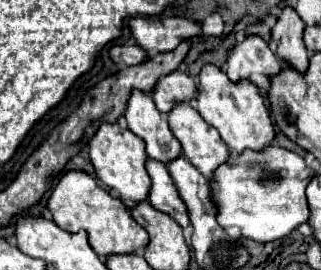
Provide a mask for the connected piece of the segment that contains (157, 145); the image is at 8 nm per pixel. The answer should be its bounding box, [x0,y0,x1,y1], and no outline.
[125,91,181,163]

